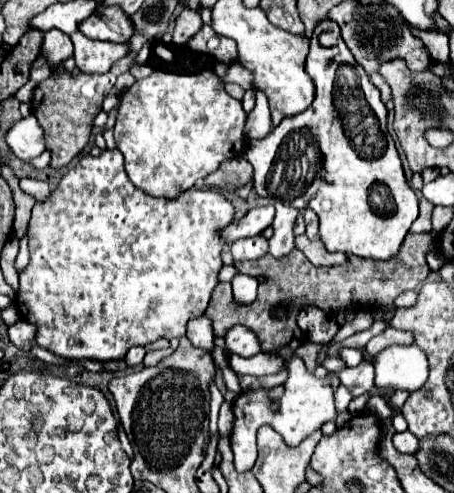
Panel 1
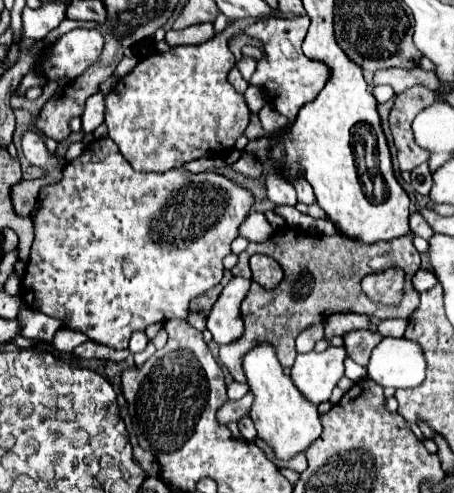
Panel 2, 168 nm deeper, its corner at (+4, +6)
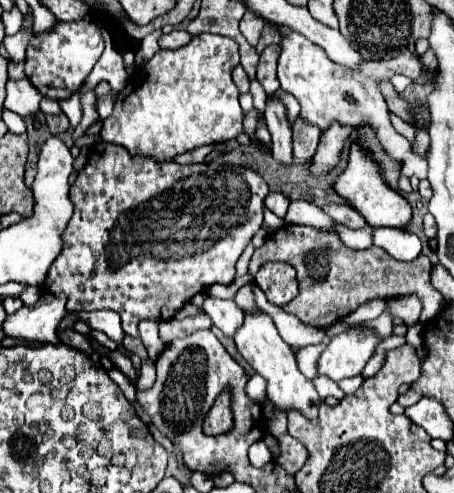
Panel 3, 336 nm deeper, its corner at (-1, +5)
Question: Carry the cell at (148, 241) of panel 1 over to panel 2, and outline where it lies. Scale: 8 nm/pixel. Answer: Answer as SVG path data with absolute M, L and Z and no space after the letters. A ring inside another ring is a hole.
M110 137L104 139L94 139L90 145L86 145L84 153L68 161L62 167L62 179L58 183L42 187L38 195L38 207L36 213L32 215L34 221L34 243L32 243L32 255L26 265L24 277L20 281L20 297L26 301L26 305L34 311L40 311L44 315L50 315L54 319L62 321L62 329L74 329L84 333L90 341L112 347L112 349L128 349L130 335L134 331L144 331L152 323L166 323L172 319L188 319L190 315L190 301L194 297L204 295L212 287L216 287L222 281L224 265L222 259L230 253L230 243L238 237L238 227L244 221L250 205L254 203L252 195L238 187L234 181L214 173L188 173L186 169L170 169L170 173L138 173L126 165L118 145L110 141Z

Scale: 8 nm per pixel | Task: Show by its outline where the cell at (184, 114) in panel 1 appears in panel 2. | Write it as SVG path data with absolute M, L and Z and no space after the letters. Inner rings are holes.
M264 18L235 19L223 32L216 33L214 39L202 45L174 47L168 53L156 53L138 63L136 69L126 77L122 77L116 83L116 87L106 95L104 121L108 125L108 137L118 145L120 153L132 165L134 171L164 173L170 169L184 167L188 161L196 161L202 157L216 157L218 153L224 155L234 149L236 139L244 135L250 123L250 115L244 97L236 93L234 87L226 81L228 71L236 63L234 53L228 47L228 39L260 19Z

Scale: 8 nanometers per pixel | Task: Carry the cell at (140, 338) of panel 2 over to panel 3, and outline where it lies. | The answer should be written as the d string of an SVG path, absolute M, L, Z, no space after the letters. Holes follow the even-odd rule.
M141 320L139 322L139 338L143 340L147 352L149 352L149 358L151 360L157 360L157 356L163 352L163 342L159 338L159 324L157 320Z

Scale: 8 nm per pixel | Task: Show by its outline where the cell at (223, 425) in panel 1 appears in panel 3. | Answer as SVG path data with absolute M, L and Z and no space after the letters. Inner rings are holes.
M263 440L255 442L255 444L249 448L249 460L251 460L253 466L265 466L267 462L273 460L273 456L271 456L271 452L269 452L269 448L265 446Z

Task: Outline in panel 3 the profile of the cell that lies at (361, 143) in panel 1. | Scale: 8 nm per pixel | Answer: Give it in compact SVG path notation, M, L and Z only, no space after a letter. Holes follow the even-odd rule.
M359 144L351 146L349 164L347 170L337 178L335 192L345 198L363 218L367 218L369 226L391 226L391 228L403 228L411 220L411 206L409 202L395 190L391 190L385 180L379 174L379 166L373 158L365 154L365 150Z

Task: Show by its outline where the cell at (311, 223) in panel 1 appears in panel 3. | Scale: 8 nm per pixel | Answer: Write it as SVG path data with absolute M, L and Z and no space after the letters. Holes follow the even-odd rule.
M299 116L293 122L291 130L293 130L293 158L297 164L307 164L317 150L321 130L315 124L309 124Z

